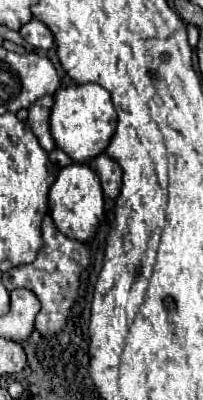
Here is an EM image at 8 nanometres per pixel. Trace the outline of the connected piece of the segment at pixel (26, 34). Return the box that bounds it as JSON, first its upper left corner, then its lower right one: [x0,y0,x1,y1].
[20,19,54,49]

